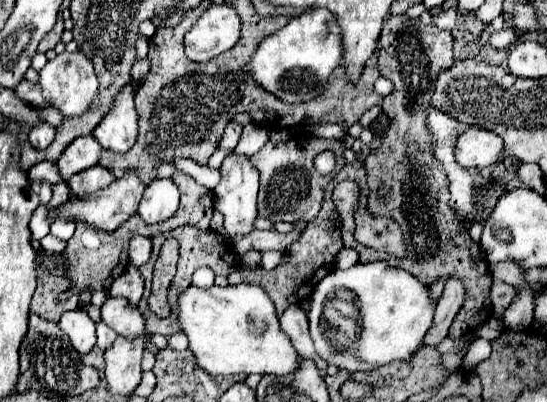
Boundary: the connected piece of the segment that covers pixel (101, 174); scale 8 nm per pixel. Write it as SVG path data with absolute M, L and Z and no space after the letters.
M94 165L94 167L90 167L90 169L86 169L86 171L70 177L68 183L70 183L70 189L72 189L74 195L86 197L86 195L90 195L90 193L94 193L94 191L110 185L114 179L116 177L108 169L104 169L100 165Z

